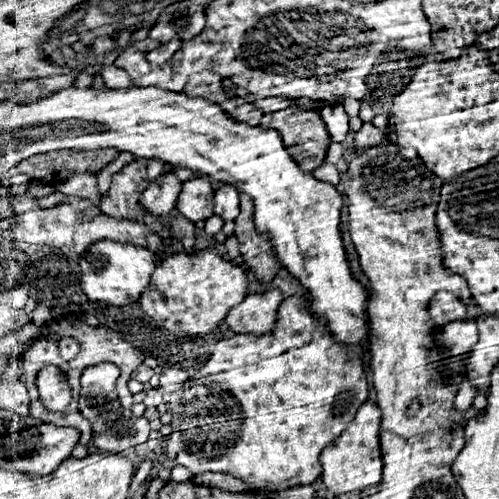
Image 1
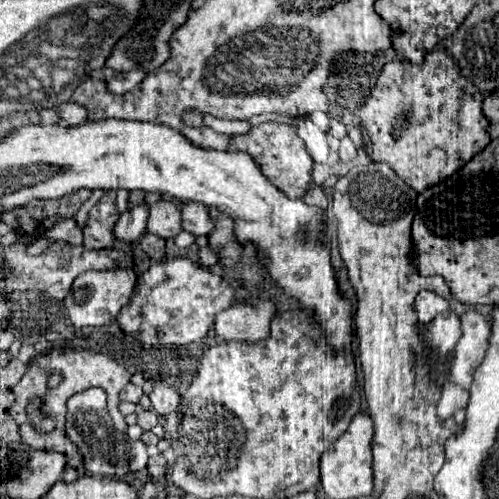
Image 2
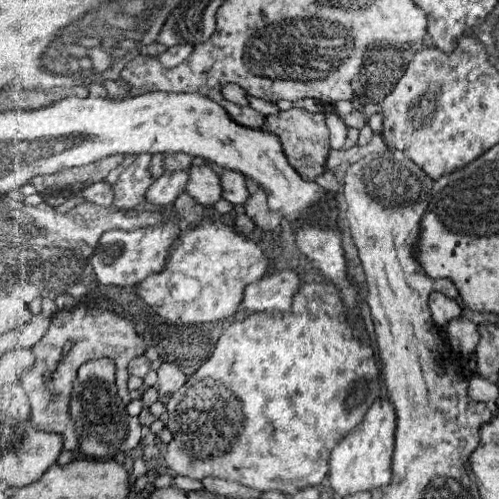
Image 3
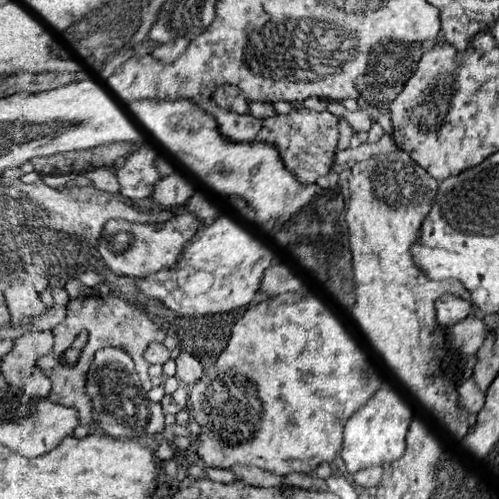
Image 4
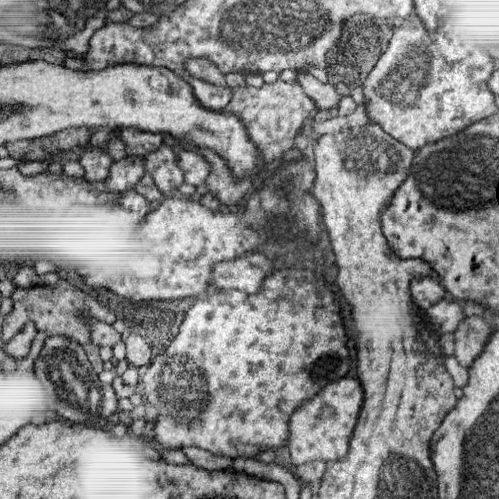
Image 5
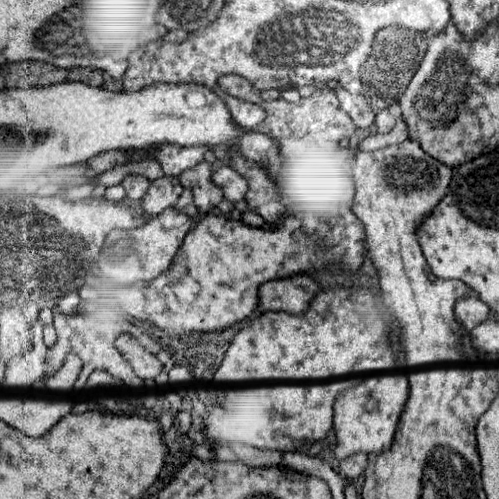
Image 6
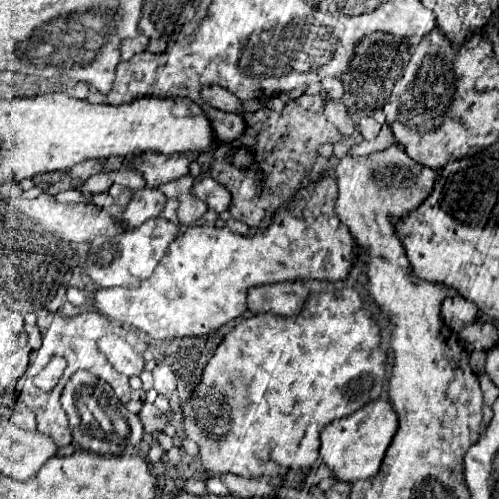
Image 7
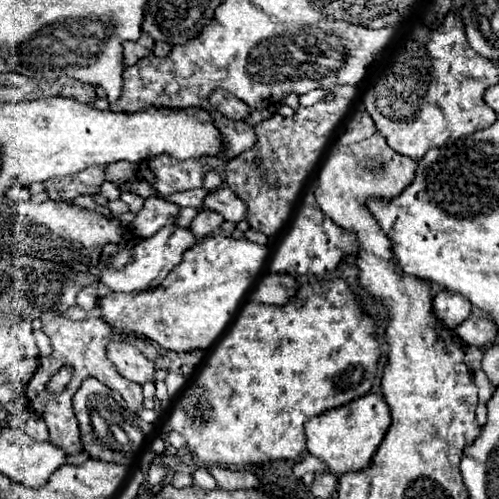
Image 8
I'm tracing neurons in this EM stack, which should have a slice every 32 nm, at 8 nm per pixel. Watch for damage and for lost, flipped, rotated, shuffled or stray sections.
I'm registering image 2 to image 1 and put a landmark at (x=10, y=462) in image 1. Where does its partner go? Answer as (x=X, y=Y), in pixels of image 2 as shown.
(x=1, y=485)

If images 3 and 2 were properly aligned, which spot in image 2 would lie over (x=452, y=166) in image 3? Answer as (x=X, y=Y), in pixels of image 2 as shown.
(x=434, y=178)

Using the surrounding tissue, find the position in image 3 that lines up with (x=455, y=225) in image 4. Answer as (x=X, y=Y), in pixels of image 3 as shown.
(x=447, y=222)

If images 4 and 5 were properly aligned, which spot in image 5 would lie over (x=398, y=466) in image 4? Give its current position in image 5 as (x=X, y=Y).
(x=343, y=467)

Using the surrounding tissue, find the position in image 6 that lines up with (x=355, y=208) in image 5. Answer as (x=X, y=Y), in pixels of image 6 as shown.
(x=395, y=227)

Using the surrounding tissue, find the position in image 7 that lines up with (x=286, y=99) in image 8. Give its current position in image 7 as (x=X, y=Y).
(x=274, y=92)

